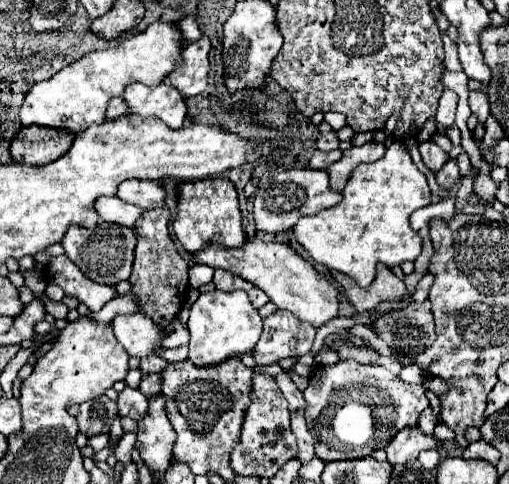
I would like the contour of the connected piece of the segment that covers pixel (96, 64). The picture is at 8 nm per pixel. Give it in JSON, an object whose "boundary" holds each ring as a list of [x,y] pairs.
{"boundary":[[[157,20],[145,32],[135,34],[117,46],[89,52],[49,80],[37,82],[29,90],[27,102],[23,102],[21,124],[37,124],[65,132],[79,132],[91,124],[103,124],[107,102],[111,98],[121,96],[131,82],[145,82],[147,86],[159,84],[181,64],[181,52],[183,38],[179,26]]]}

